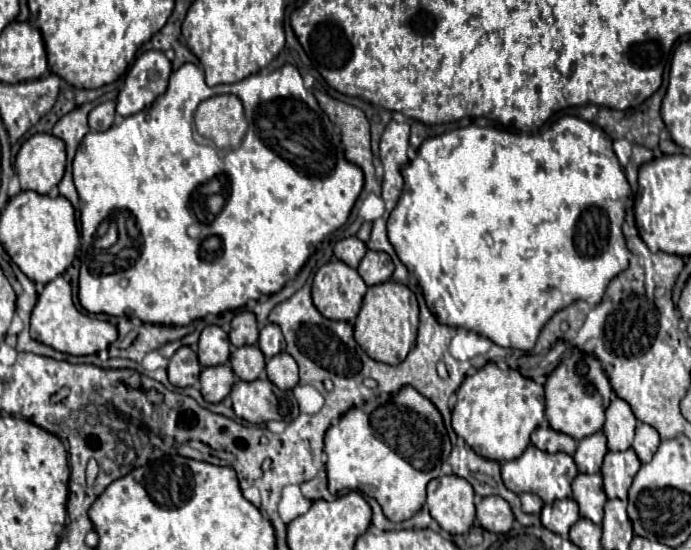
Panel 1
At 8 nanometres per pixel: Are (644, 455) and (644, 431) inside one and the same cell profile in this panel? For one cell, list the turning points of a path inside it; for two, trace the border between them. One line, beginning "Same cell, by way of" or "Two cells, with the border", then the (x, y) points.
Same cell, by way of (636, 445)

